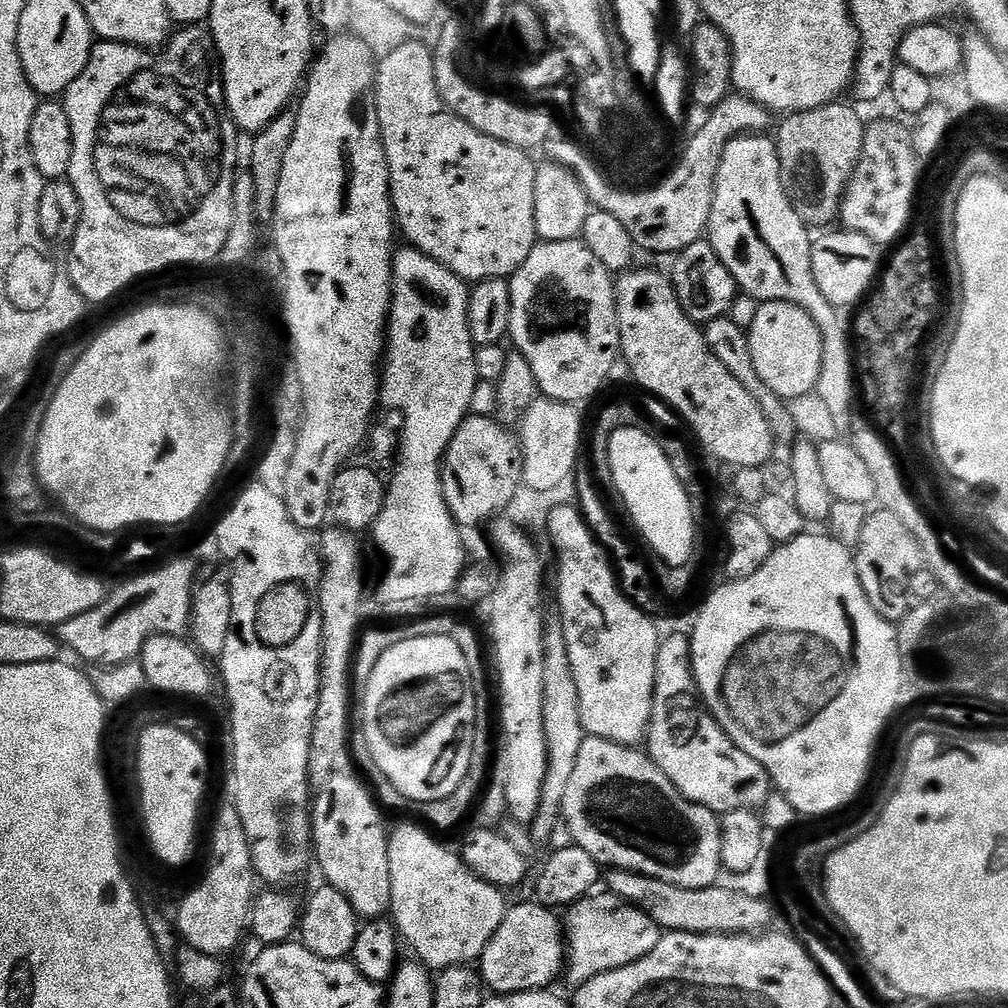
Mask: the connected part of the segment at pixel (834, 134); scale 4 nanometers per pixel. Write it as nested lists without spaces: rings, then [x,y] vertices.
[[[833,102],[831,104],[824,104],[820,108],[811,108],[805,112],[793,112],[791,114],[785,115],[784,120],[780,124],[780,129],[774,133],[774,139],[776,141],[776,153],[778,154],[778,162],[780,163],[780,181],[784,187],[784,192],[788,196],[788,201],[794,206],[794,210],[798,214],[798,218],[802,218],[802,222],[809,229],[815,230],[815,228],[823,229],[825,226],[823,224],[828,224],[831,220],[835,221],[840,214],[840,199],[844,197],[844,191],[848,185],[848,179],[850,174],[854,170],[854,166],[858,158],[860,157],[860,151],[863,146],[863,136],[865,130],[865,121],[860,121],[860,116],[851,108],[848,104],[840,104],[844,102]]]

